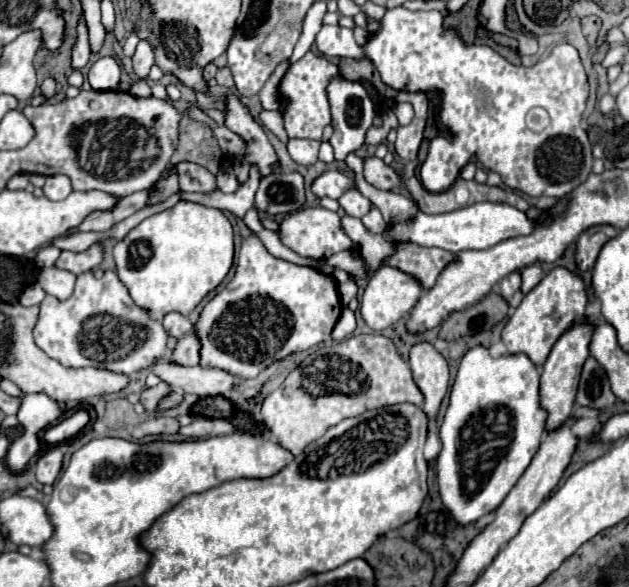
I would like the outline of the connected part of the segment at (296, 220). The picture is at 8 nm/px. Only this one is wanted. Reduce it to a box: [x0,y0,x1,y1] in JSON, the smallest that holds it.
[279,208,353,260]

